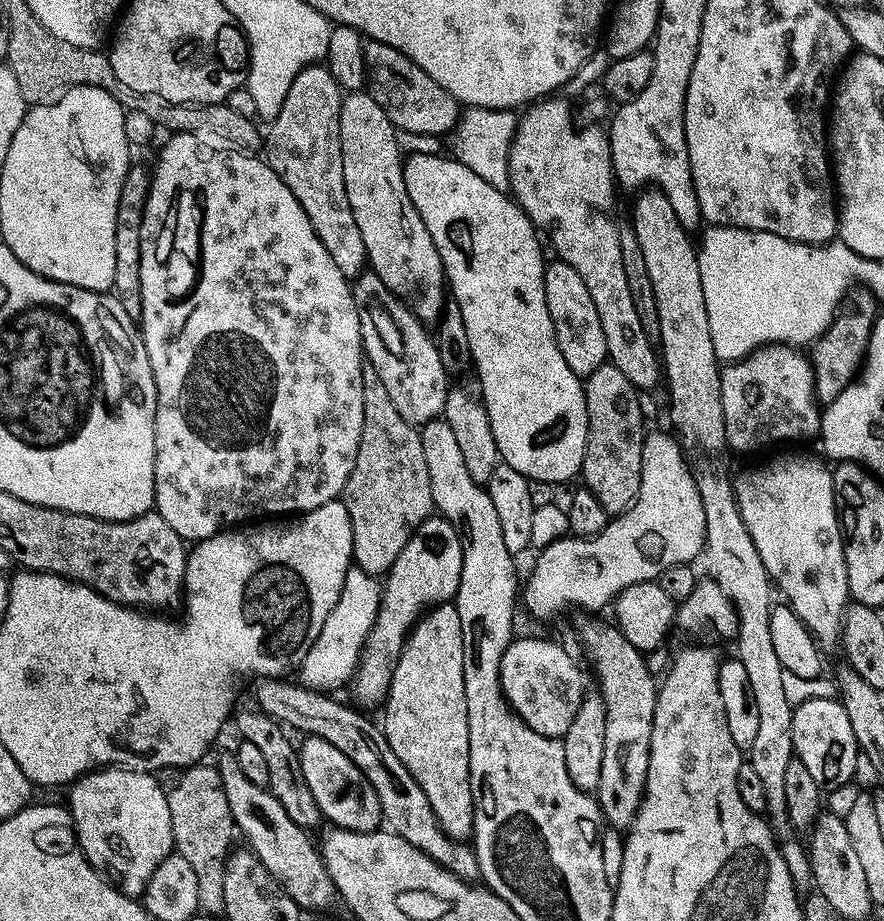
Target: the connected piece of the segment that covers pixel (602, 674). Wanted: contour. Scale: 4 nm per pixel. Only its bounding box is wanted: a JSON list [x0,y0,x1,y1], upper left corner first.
[576,620,658,830]

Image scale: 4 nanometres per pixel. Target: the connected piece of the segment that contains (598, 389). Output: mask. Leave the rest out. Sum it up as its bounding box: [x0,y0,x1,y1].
[582,362,646,514]

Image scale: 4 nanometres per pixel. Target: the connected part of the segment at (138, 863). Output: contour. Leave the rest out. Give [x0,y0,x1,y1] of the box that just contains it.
[66,766,174,897]

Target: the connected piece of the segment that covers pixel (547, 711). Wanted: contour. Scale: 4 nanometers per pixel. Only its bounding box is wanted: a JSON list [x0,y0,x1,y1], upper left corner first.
[500,636,586,738]

